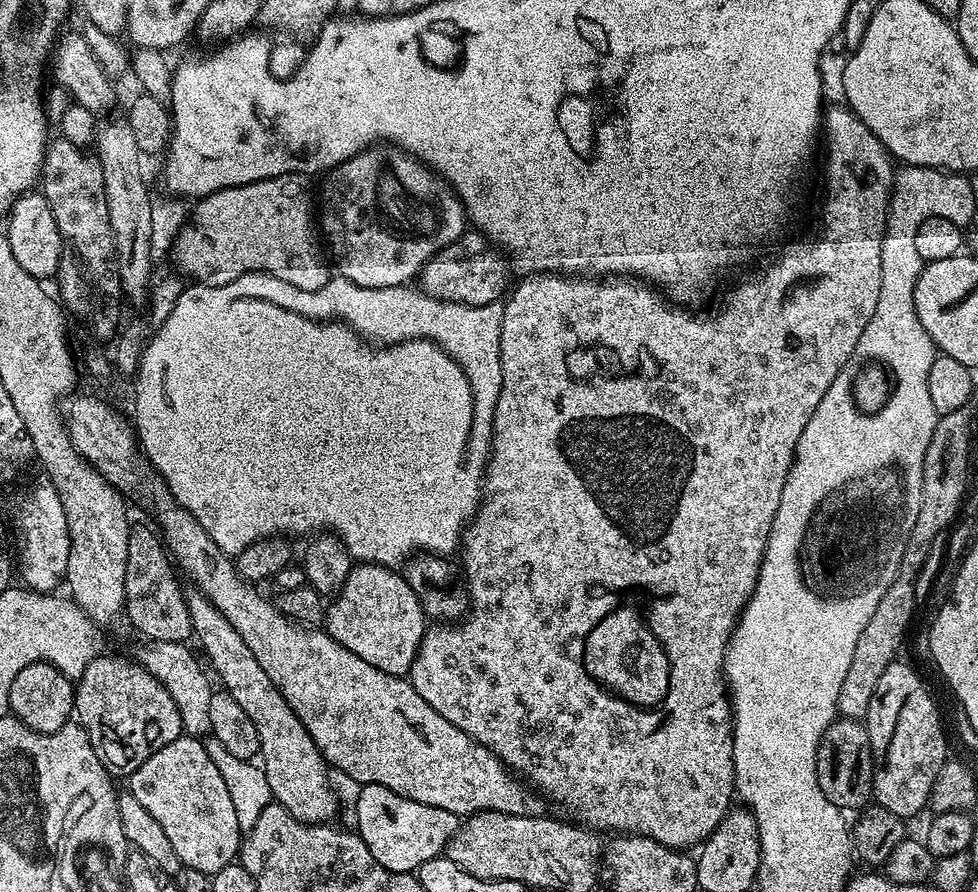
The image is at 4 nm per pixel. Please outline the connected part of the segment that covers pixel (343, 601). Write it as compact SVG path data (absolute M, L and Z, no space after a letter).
M357 563L340 593L327 605L326 631L346 650L358 654L362 662L370 662L386 674L407 677L420 653L426 617L420 599L398 573L382 564Z

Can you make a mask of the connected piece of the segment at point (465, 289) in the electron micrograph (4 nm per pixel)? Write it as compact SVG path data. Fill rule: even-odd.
M468 230L459 240L443 248L424 265L418 284L422 291L439 300L466 306L486 306L497 303L505 295L509 287L508 276L510 277L510 264L505 253L493 246L487 236Z

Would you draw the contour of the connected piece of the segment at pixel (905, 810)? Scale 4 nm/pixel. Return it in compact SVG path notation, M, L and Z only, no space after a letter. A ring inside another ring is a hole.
M894 662L886 666L882 678L878 678L878 686L874 690L874 698L870 702L870 713L896 712L896 721L892 724L892 737L884 748L884 761L875 765L872 774L872 790L875 803L886 810L898 814L902 818L916 816L928 808L928 799L934 786L934 778L938 778L938 770L942 770L944 761L949 759L948 744L944 741L944 728L940 725L940 712L932 701L926 685L920 681L920 676L908 664Z

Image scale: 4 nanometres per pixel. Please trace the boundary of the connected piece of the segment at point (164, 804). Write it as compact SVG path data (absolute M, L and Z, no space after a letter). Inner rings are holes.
M182 734L174 742L162 746L162 750L150 754L150 758L146 758L146 762L142 762L142 766L132 773L130 791L138 802L142 802L142 806L146 806L146 810L150 810L150 815L162 825L162 830L166 830L174 846L174 854L178 854L185 869L215 874L237 859L242 831L234 812L233 799L226 790L226 782L222 780L213 759L206 754L202 739L188 735Z

